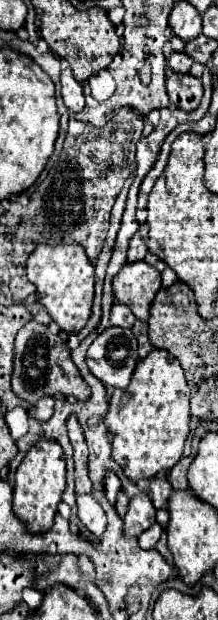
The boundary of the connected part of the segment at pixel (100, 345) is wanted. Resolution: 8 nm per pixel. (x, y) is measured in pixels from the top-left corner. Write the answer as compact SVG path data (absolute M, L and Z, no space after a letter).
M113 325L107 327L87 351L91 373L115 389L127 389L137 359L137 339L133 331Z

